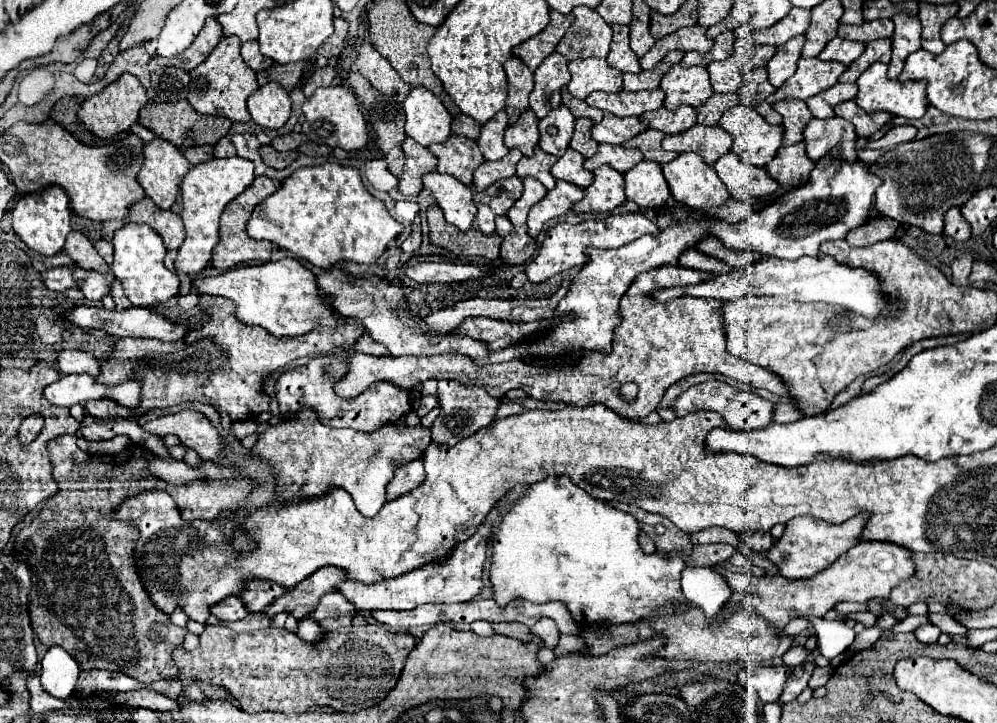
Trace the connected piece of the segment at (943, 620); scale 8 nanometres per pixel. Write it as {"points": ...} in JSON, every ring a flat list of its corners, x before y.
{"points":[[927,613,927,619,929,623,937,625,943,633,949,633,949,635,967,635,967,629,963,625,959,625,951,615,947,613]]}

